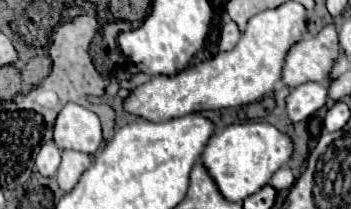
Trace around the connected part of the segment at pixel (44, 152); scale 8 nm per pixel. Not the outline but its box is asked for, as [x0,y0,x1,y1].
[35,142,62,176]

